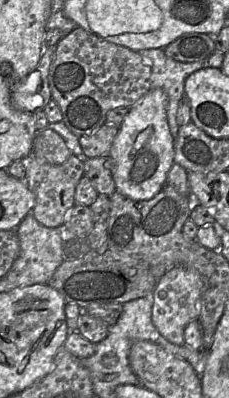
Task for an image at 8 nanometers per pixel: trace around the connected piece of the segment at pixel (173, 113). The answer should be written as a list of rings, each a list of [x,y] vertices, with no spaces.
[[[144,49],[139,51],[152,68],[152,88],[163,89],[168,96],[167,118],[173,139],[179,132],[177,113],[185,97],[185,80],[193,72],[208,67],[207,60],[183,63],[169,58],[164,49]]]

